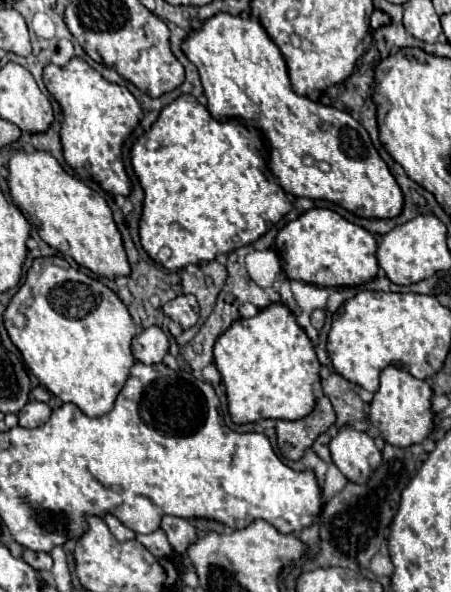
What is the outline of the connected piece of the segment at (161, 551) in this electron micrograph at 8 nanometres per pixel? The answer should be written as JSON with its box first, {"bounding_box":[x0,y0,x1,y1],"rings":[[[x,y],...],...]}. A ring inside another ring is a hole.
{"bounding_box":[136,528,172,558],"rings":[[[158,528],[152,534],[136,534],[136,540],[144,548],[148,548],[154,556],[166,556],[166,558],[172,556],[172,546],[170,546],[170,542],[166,538],[166,532],[162,528]]]}

